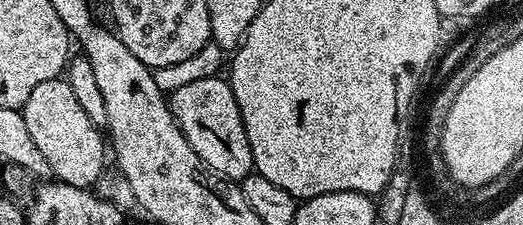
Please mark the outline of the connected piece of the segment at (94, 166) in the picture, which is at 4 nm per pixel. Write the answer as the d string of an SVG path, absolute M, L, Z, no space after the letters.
M60 77L37 85L29 101L25 101L22 113L25 126L29 128L29 137L33 137L37 149L41 149L41 157L45 157L51 175L60 183L94 188L94 183L103 175L103 162L109 159L105 135L101 128L89 121L73 89L69 89L66 78Z

